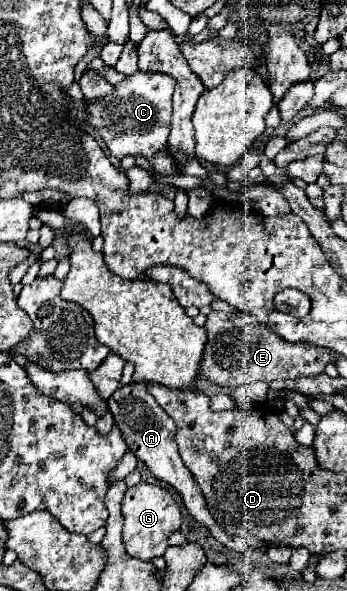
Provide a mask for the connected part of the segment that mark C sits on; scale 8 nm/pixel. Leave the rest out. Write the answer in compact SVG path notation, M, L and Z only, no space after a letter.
M136 71L126 81L116 85L114 95L106 95L98 105L88 105L88 123L98 129L100 137L104 139L108 151L122 159L124 155L144 155L152 157L160 151L171 130L172 93L176 81L170 75L162 73L142 73Z

